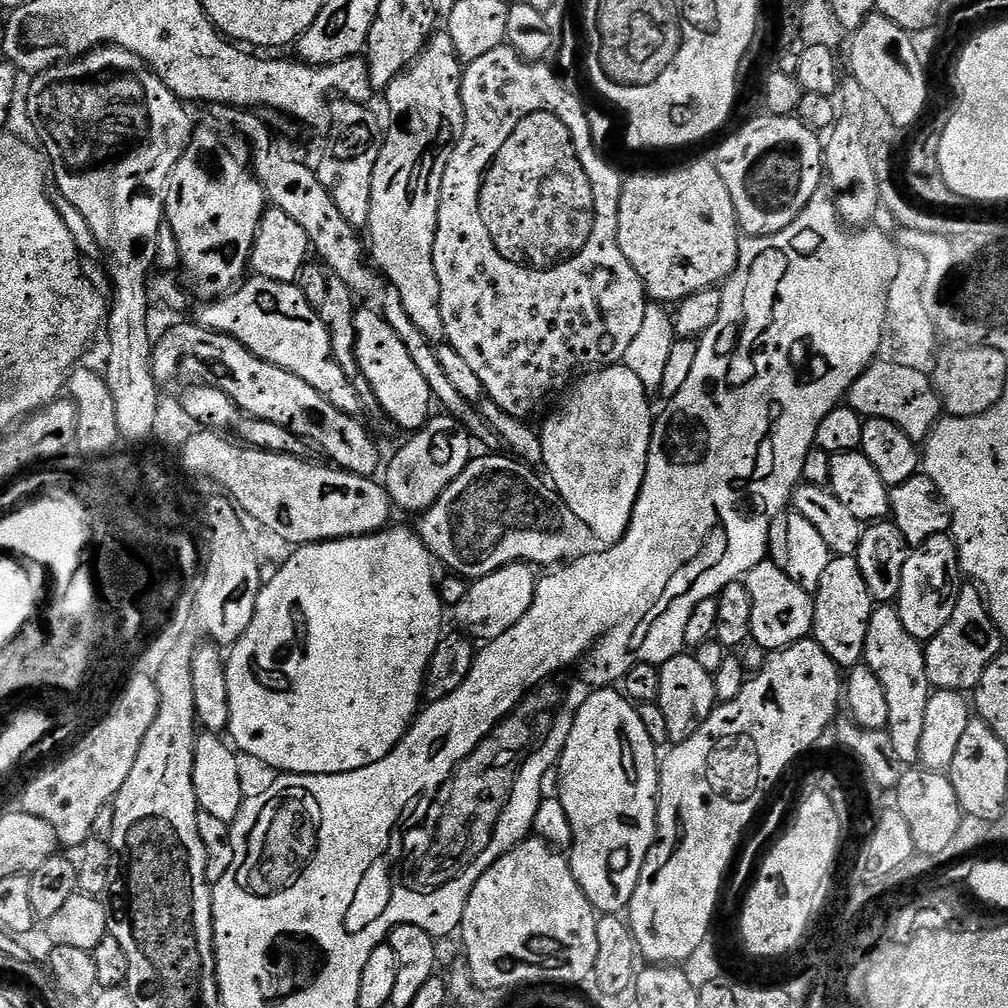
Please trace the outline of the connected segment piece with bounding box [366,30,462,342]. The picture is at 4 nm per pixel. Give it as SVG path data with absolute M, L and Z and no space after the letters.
M440 30L429 39L427 46L423 52L417 56L414 63L409 64L404 72L398 78L394 78L394 82L390 82L386 89L388 95L388 133L385 134L384 140L379 145L380 153L376 159L374 166L374 182L370 190L370 218L366 229L367 235L372 235L372 250L370 246L370 256L376 259L375 267L389 280L391 287L402 298L402 306L406 306L406 314L410 314L410 318L414 322L414 326L418 326L418 330L422 330L429 342L436 342L444 336L444 323L442 322L442 310L440 309L440 287L438 286L438 274L434 270L434 238L436 237L436 227L438 226L438 210L440 209L440 195L442 194L442 178L446 170L446 162L448 161L449 151L454 143L454 128L452 132L452 123L459 121L462 116L460 107L460 82L462 79L462 65L456 51L454 50L454 42L450 42L447 31Z

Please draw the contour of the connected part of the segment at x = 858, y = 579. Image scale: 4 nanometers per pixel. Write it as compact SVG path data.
M833 555L822 570L820 582L814 592L812 630L816 644L826 650L836 667L847 670L864 659L868 619L874 609L874 598L868 593L866 582L852 556Z

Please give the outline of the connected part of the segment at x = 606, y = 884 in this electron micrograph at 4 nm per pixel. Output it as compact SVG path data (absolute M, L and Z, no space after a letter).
M615 687L598 688L586 698L586 702L576 711L572 718L572 729L564 743L564 750L558 761L558 773L560 772L560 792L558 798L566 810L566 818L570 818L572 827L572 847L570 849L570 863L575 880L582 886L589 902L597 913L603 915L615 915L625 911L637 886L638 874L642 874L642 866L646 862L646 854L656 843L656 805L660 798L660 764L658 756L656 760L657 745L653 744L650 734L646 734L646 726L642 726L642 718L636 713L637 705L629 700L627 695L616 693Z

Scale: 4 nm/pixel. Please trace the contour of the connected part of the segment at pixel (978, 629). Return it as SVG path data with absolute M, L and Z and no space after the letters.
M979 595L955 597L951 605L948 621L932 640L923 645L925 672L928 682L936 690L963 693L964 688L975 689L982 678L982 670L1002 650L1000 631L988 617L985 605Z

